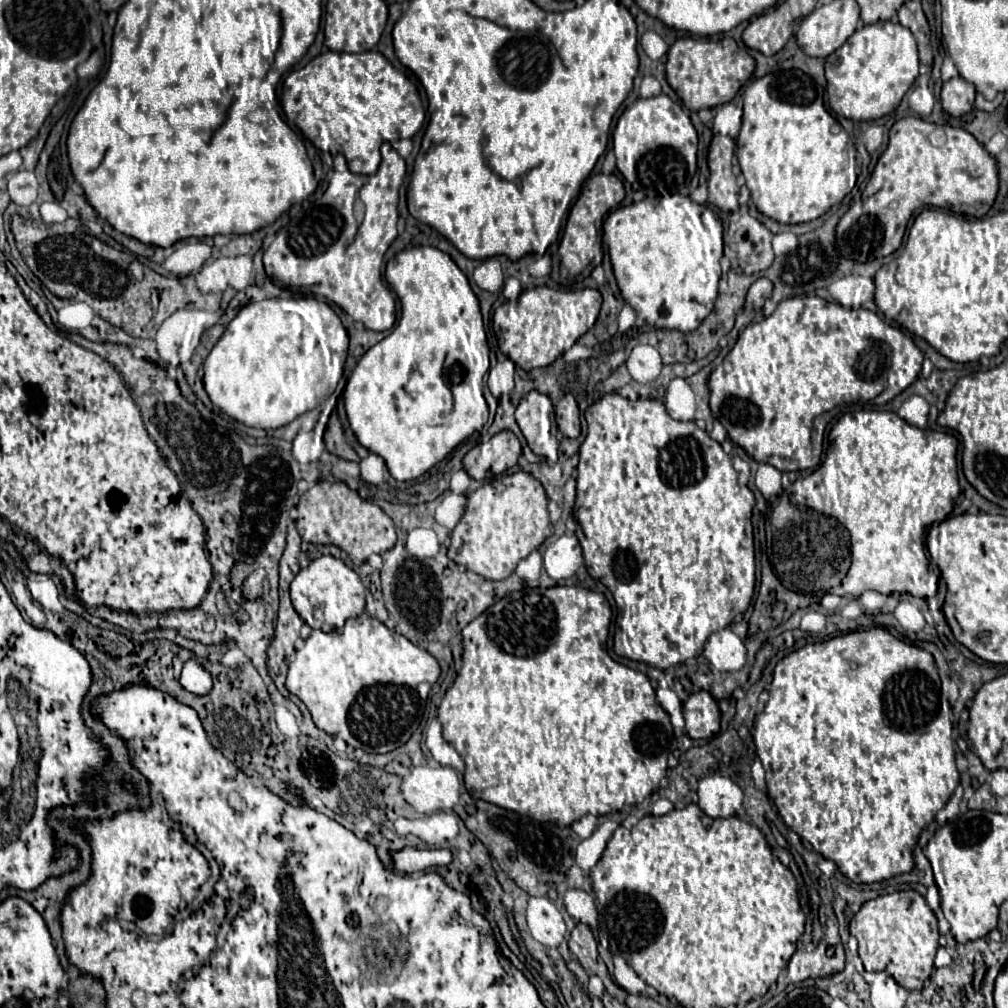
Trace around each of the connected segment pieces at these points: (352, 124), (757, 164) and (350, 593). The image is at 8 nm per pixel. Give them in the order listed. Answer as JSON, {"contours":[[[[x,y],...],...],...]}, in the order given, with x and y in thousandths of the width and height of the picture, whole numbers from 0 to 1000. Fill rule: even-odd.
{"contours":[[[[374,50],[358,54],[322,52],[313,56],[305,65],[291,69],[283,77],[279,105],[283,117],[293,123],[301,131],[301,135],[311,141],[313,147],[328,153],[338,151],[344,157],[346,169],[360,175],[368,175],[374,171],[378,161],[376,147],[380,141],[408,137],[420,125],[422,119],[422,109],[418,105],[414,87],[396,69],[392,69],[386,60]]],[[[781,69],[771,75],[761,73],[739,85],[737,127],[731,137],[731,159],[751,208],[771,220],[795,222],[813,216],[844,190],[854,171],[856,158],[844,142],[843,134],[818,109],[817,90],[795,69]]],[[[322,550],[311,556],[305,563],[297,565],[289,577],[289,597],[299,609],[299,615],[309,623],[320,627],[336,625],[344,613],[352,613],[362,605],[362,581],[358,573],[336,554]]]]}

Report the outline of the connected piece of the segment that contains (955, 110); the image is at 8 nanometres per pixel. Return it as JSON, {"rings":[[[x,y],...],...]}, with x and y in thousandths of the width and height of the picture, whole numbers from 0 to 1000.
{"rings":[[[953,75],[943,77],[934,87],[934,105],[943,115],[953,115],[965,109],[967,85],[957,81]]]}

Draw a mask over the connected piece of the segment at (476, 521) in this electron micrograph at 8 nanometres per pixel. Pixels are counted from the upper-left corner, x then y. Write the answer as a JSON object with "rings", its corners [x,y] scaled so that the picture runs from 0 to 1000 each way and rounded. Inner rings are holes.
{"rings":[[[523,468],[499,470],[493,476],[479,480],[475,486],[467,488],[463,492],[461,510],[457,512],[455,520],[447,528],[447,540],[443,544],[443,552],[449,558],[461,562],[463,565],[467,565],[483,575],[499,575],[511,565],[515,556],[523,554],[545,532],[547,532],[547,518],[545,518],[545,508],[543,508],[543,490],[541,490],[537,478]]]}

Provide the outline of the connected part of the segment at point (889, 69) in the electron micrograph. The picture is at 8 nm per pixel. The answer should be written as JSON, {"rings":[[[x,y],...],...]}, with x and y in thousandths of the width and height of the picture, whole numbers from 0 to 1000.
{"rings":[[[886,22],[860,24],[818,60],[822,105],[842,119],[868,119],[886,111],[912,75],[910,44],[902,28]]]}

